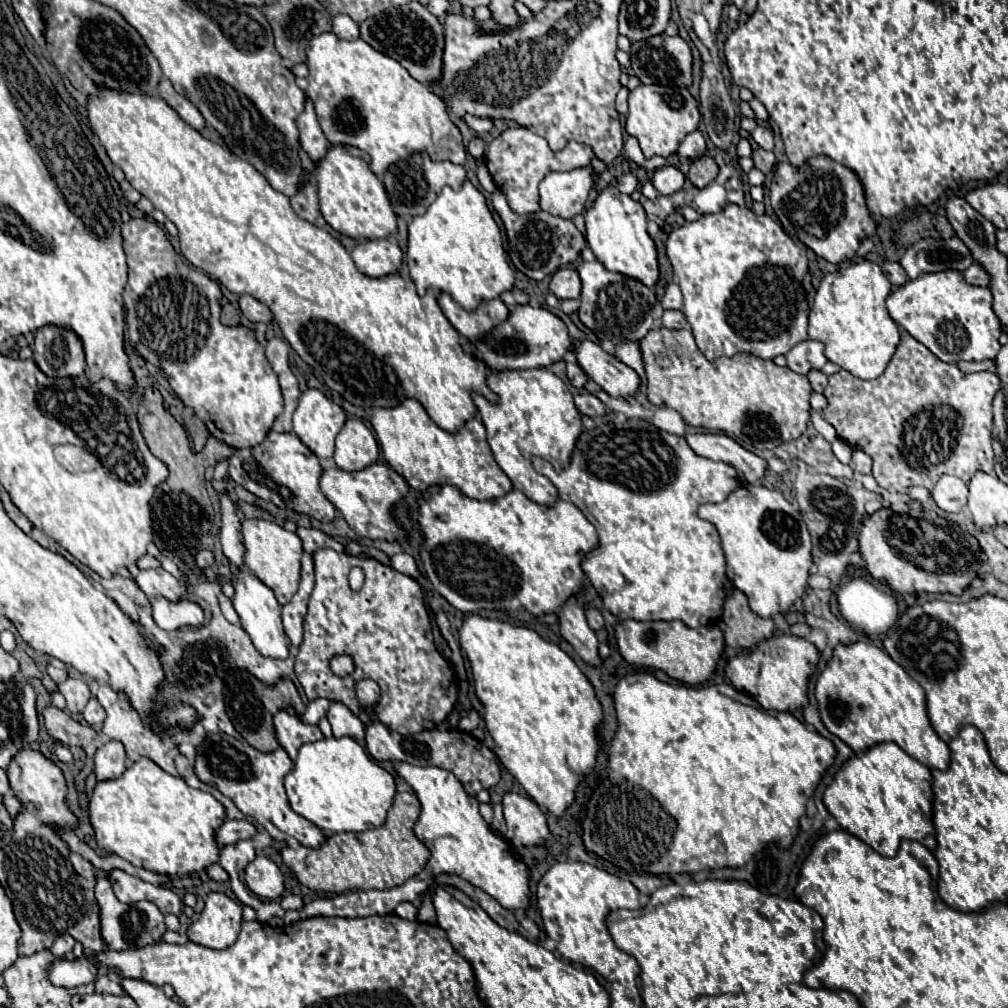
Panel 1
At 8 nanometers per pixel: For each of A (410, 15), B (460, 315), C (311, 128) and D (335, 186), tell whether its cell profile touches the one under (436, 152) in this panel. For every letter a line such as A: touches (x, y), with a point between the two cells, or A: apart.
A: touches (394, 60)
B: apart
C: touches (318, 122)
D: touches (360, 150)

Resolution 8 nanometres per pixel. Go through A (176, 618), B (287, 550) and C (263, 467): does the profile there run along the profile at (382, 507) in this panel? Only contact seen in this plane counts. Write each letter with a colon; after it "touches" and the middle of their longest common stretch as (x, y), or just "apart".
A: apart
B: apart
C: touches (325, 496)

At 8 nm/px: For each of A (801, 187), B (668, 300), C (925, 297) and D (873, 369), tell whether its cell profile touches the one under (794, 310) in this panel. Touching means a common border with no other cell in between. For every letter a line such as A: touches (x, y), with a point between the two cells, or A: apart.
A: touches (789, 234)
B: touches (681, 293)
C: apart
D: touches (807, 318)

